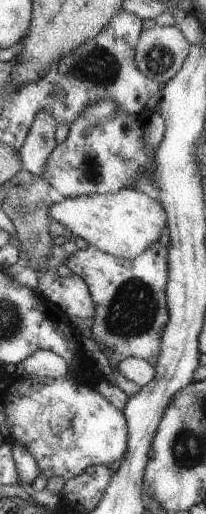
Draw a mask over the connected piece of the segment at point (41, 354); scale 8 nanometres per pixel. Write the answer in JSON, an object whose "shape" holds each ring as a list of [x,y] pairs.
{"shape":[[[37,350],[16,365],[16,375],[58,378],[66,375],[66,359],[51,350]]]}

